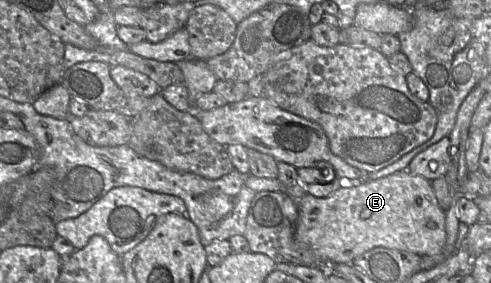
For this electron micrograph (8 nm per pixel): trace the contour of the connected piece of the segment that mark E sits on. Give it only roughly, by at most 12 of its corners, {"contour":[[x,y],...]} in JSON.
{"contour":[[408,169],[298,202],[329,263],[446,249],[446,211]]}

